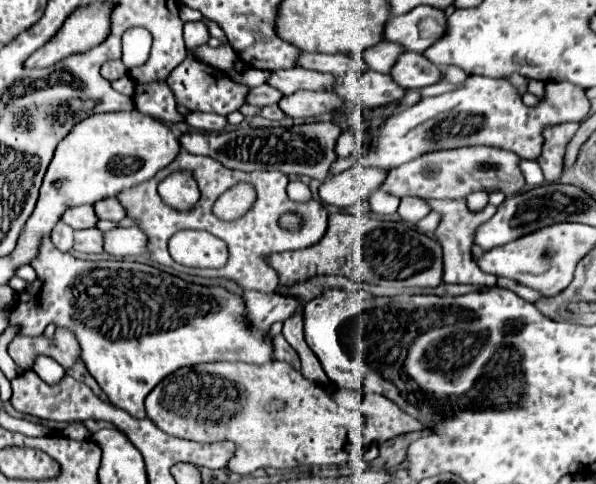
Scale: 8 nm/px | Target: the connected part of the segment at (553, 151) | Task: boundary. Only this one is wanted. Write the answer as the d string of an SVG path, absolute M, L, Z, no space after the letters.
M560 123L560 125L548 125L542 131L544 147L542 155L538 157L538 163L544 171L546 181L558 181L564 173L564 153L568 141L578 131L580 123Z

